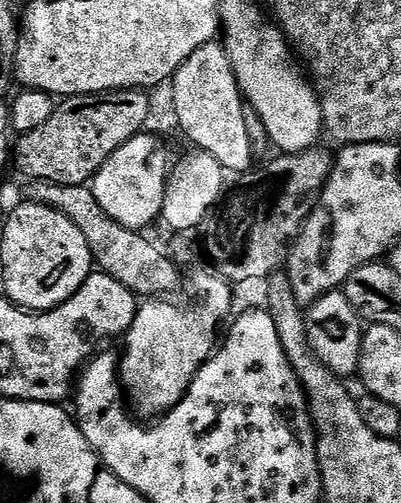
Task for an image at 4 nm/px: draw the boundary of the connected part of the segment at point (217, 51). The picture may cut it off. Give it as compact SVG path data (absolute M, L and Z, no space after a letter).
M213 39L199 45L176 68L176 74L170 79L171 85L172 109L181 131L188 136L188 145L212 155L221 170L228 172L229 169L235 175L249 172L253 168L254 150L246 135L242 94L221 42Z

